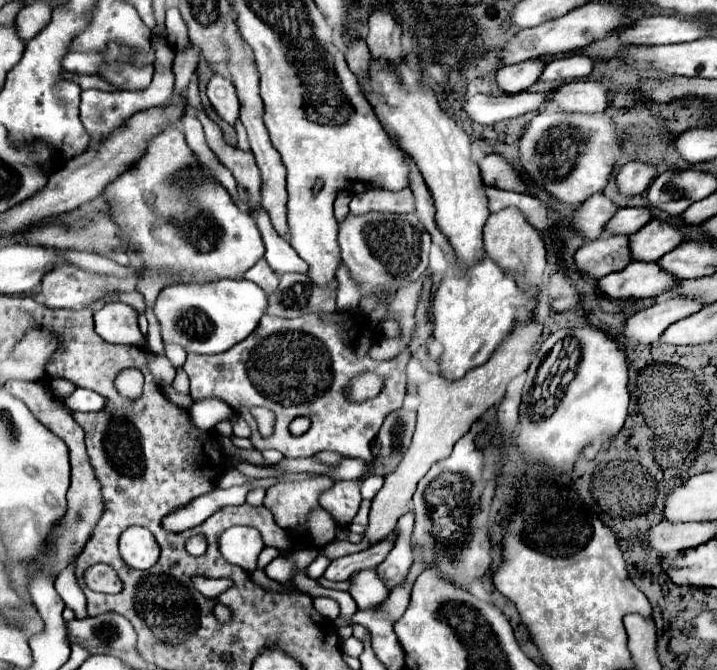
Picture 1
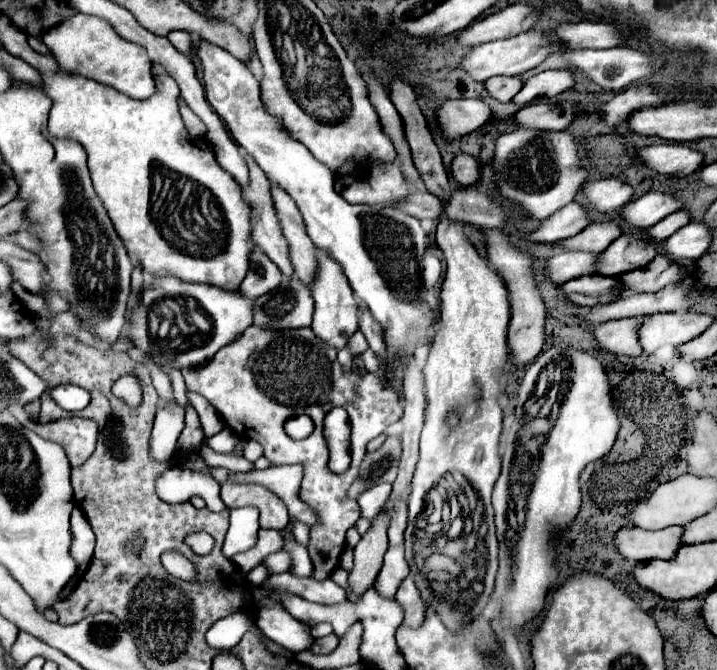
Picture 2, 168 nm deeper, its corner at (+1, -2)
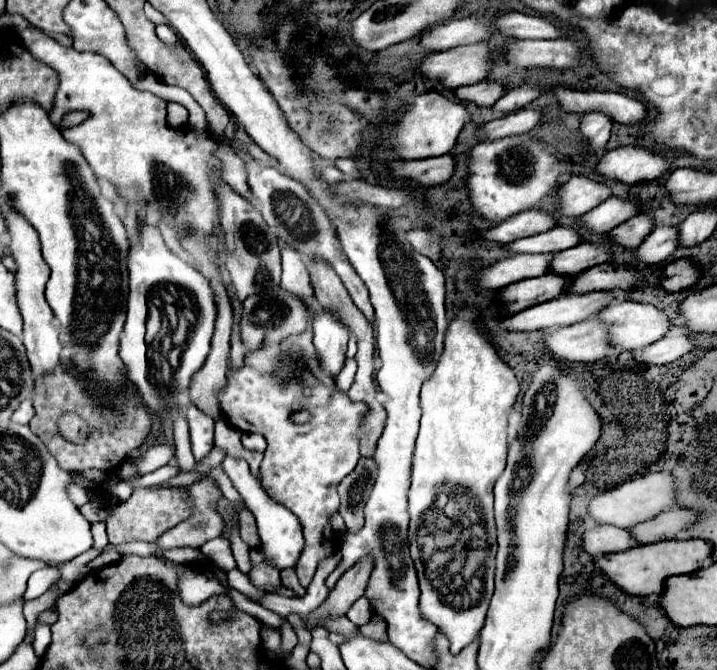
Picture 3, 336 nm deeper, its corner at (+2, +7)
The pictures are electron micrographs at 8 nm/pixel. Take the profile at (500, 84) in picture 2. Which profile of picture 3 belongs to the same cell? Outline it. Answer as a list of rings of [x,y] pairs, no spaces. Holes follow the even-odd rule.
[[[487,79],[487,81],[479,81],[479,83],[473,83],[473,85],[465,85],[465,87],[459,87],[455,91],[457,99],[461,101],[471,101],[471,103],[477,103],[477,105],[495,105],[495,101],[505,93],[505,85],[499,83],[499,81],[493,81],[493,79]]]

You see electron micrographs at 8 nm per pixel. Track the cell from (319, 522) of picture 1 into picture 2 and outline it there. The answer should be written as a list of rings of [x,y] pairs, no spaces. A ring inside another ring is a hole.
[[[270,466],[266,470],[252,470],[252,472],[234,472],[228,476],[230,482],[242,482],[242,484],[260,484],[274,492],[288,508],[288,514],[292,518],[302,520],[304,524],[314,524],[314,514],[310,508],[300,504],[298,490],[302,480],[302,468],[300,466]]]

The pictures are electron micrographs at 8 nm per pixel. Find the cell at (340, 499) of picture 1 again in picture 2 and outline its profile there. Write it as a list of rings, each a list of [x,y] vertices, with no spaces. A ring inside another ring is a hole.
[[[248,326],[234,342],[220,348],[210,362],[182,370],[182,376],[186,388],[204,396],[238,438],[260,442],[264,446],[264,456],[272,466],[300,464],[304,468],[300,500],[318,516],[318,522],[310,528],[308,544],[314,564],[312,578],[330,578],[344,550],[346,530],[360,518],[358,502],[346,498],[346,490],[358,478],[366,444],[404,414],[396,390],[388,382],[382,382],[382,376],[378,374],[356,376],[354,372],[342,372],[342,366],[336,360],[336,350],[322,344],[310,328],[266,332],[264,328]],[[334,406],[342,406],[348,412],[352,426],[352,462],[342,474],[332,474],[328,470],[328,446],[322,436],[322,420]],[[296,414],[308,414],[314,420],[314,432],[304,440],[292,440],[284,432],[284,422]]]

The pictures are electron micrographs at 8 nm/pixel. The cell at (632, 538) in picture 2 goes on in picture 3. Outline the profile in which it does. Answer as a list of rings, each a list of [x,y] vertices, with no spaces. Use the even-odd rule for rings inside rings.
[[[597,525],[585,531],[583,535],[583,549],[589,555],[607,555],[607,553],[621,553],[631,547],[637,547],[637,539],[629,535],[629,529],[613,527],[613,525]]]

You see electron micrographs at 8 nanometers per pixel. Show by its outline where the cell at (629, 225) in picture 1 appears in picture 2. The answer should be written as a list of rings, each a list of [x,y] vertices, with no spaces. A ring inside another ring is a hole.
[[[604,222],[604,224],[588,224],[582,232],[576,236],[570,236],[566,240],[558,240],[556,246],[562,250],[582,250],[582,252],[602,252],[606,250],[612,240],[620,236],[620,228],[616,222]]]

